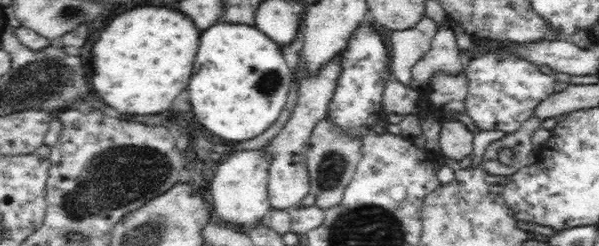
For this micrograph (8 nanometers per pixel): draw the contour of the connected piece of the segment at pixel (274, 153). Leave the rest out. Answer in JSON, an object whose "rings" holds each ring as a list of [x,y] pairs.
{"rings":[[[337,52],[336,56],[333,56],[315,76],[305,76],[300,79],[298,98],[291,118],[271,143],[263,147],[269,168],[268,199],[273,210],[290,210],[299,207],[302,200],[310,193],[310,177],[306,171],[308,141],[317,122],[327,117],[327,109],[333,99],[337,79],[341,75],[341,61],[341,53]]]}

